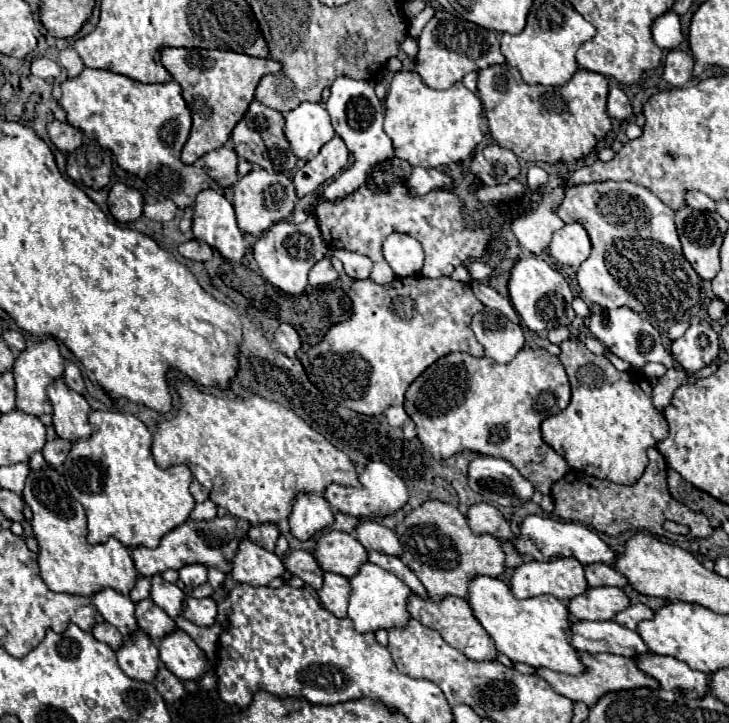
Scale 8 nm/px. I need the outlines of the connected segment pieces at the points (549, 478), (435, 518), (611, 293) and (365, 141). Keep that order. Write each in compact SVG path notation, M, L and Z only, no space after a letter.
M524 347L524 349L522 349L510 363L506 363L506 365L498 365L498 363L494 363L494 361L488 361L488 357L476 359L476 357L468 355L468 353L448 353L446 357L438 359L436 363L432 363L432 365L408 387L408 391L406 391L406 401L404 401L404 409L406 409L406 413L410 415L410 419L416 423L418 439L422 441L422 445L424 445L426 449L430 449L430 453L432 453L434 459L448 459L448 457L452 457L454 453L460 453L460 451L464 451L464 449L476 451L476 453L482 453L482 455L500 457L500 459L510 461L510 463L534 485L536 491L540 491L542 495L550 495L552 485L554 485L558 479L562 479L570 467L568 467L568 463L564 461L564 457L560 457L548 443L544 443L542 433L540 433L540 423L542 423L544 419L552 417L552 415L558 415L562 409L566 409L568 403L570 403L570 383L568 383L568 377L566 377L566 371L564 371L560 359L558 359L556 355L550 355L546 349L530 349L530 347Z
M430 499L416 507L396 525L396 537L404 547L400 555L402 563L416 573L428 591L428 597L440 601L446 595L468 597L468 581L476 575L498 577L504 571L504 553L500 541L488 533L474 535L466 523L466 517L450 503Z
M598 181L584 185L566 185L564 199L556 209L564 223L578 221L590 235L592 253L580 265L576 279L584 297L606 309L628 307L646 321L672 323L678 321L700 299L700 277L688 265L680 249L680 239L674 227L674 211L666 207L652 191L628 181Z
M338 77L330 87L330 99L326 101L326 109L332 117L332 127L334 127L336 135L342 137L342 141L354 155L354 165L348 167L346 171L342 171L340 177L334 177L332 183L324 185L324 189L318 195L324 201L338 201L338 199L344 199L350 193L354 193L360 185L364 185L366 171L372 165L376 165L378 161L392 157L394 149L392 149L390 137L382 129L384 109L382 109L380 99L374 93L374 81L358 81L358 79L350 79L350 77Z

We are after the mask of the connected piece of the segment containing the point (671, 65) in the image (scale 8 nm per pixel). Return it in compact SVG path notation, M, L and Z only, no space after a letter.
M674 49L664 59L664 73L662 79L672 87L684 87L694 75L694 59L692 55Z

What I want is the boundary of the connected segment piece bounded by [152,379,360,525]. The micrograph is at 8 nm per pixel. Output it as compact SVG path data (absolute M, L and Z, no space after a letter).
M188 379L176 381L174 387L180 395L180 411L172 421L158 423L152 443L154 461L162 469L180 463L188 465L196 481L210 489L210 499L218 507L224 507L232 517L242 517L250 525L276 523L290 515L292 499L300 491L322 493L330 483L360 487L354 463L348 459L348 455L328 443L292 409L254 393L232 399L214 397L200 391Z

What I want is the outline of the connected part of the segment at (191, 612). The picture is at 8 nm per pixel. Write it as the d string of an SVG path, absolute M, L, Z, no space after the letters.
M186 597L184 599L184 609L182 609L180 615L186 617L188 621L192 621L194 625L210 627L210 625L216 623L216 603L210 597L206 597L206 599Z

